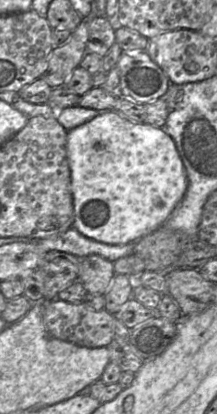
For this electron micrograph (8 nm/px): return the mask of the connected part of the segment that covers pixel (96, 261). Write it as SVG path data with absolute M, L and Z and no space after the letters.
M88 255L80 257L78 280L87 293L104 295L109 289L116 273L114 263L99 256Z

